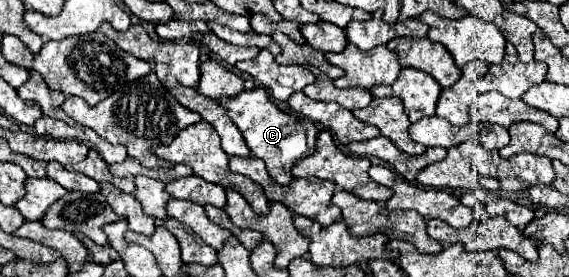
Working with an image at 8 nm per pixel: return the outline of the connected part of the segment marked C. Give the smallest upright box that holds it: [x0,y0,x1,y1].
[219,87,309,185]

